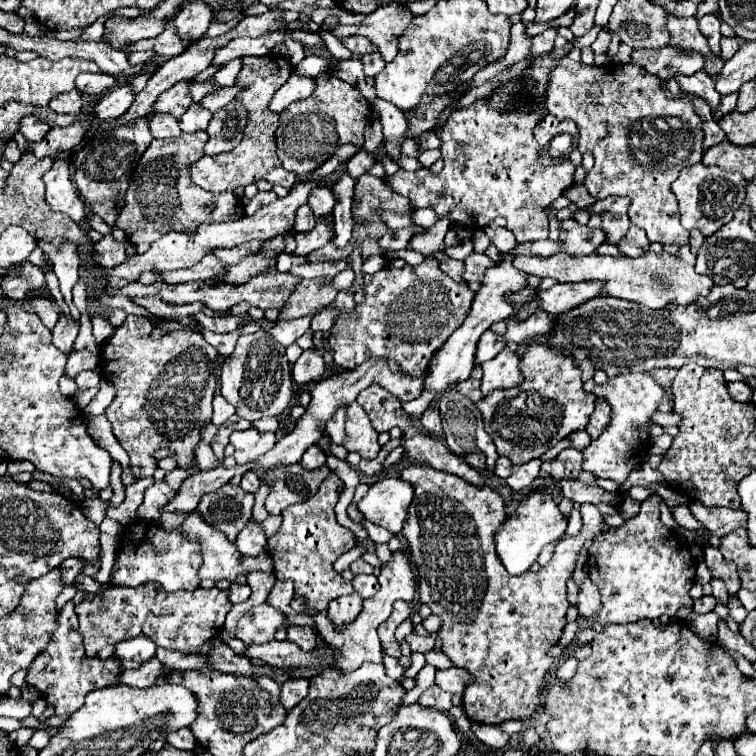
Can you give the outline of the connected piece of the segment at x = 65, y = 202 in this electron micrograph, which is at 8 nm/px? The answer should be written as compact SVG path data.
M56 158L54 166L44 174L46 184L46 202L52 210L68 214L74 222L80 222L86 216L82 198L76 194L76 188L70 180L70 168L64 160Z

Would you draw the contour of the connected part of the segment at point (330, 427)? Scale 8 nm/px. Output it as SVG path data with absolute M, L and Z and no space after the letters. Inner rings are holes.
M338 406L338 412L334 412L334 418L330 420L330 424L326 424L326 432L336 444L344 440L344 414L346 406Z

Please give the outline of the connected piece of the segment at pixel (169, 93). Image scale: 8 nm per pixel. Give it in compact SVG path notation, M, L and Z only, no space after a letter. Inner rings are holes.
M186 80L186 82L176 82L170 90L166 90L164 94L160 94L162 98L158 98L156 102L156 112L170 112L176 118L180 114L184 114L184 110L188 110L188 106L194 104L192 96L190 96L190 84L194 80Z

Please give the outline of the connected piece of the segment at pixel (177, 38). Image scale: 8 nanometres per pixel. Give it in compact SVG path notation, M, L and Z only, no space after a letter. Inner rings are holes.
M168 22L166 30L162 34L148 38L148 40L140 40L134 46L126 46L124 52L130 54L134 50L154 50L162 60L168 60L168 58L174 58L174 56L186 52L186 48L190 48L190 44L194 44L194 42L182 42L182 36L174 30L172 22Z

